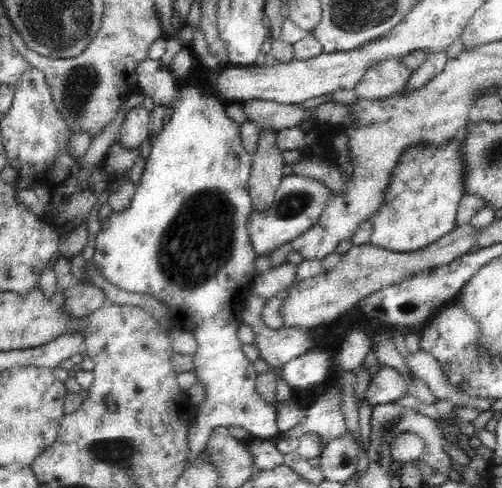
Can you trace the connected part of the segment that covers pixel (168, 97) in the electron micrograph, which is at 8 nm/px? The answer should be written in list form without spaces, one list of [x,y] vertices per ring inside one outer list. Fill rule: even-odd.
[[[146,58],[136,66],[136,73],[140,92],[151,97],[154,104],[164,104],[171,109],[179,89],[169,66],[160,60]]]

